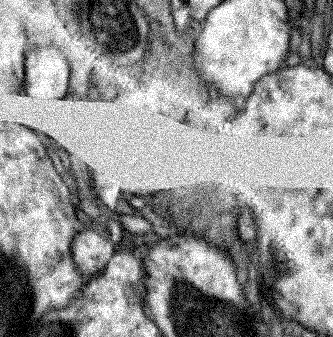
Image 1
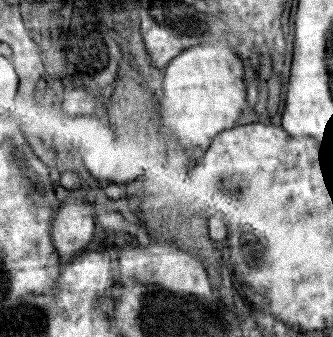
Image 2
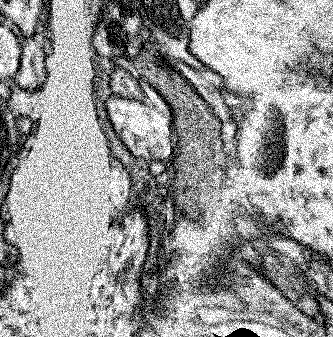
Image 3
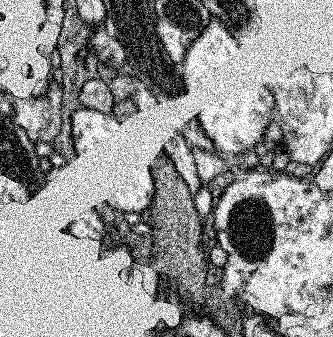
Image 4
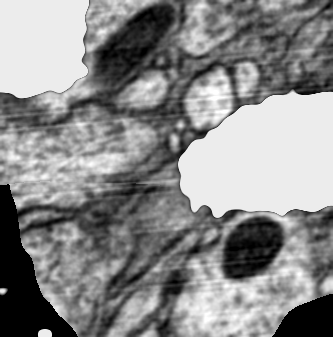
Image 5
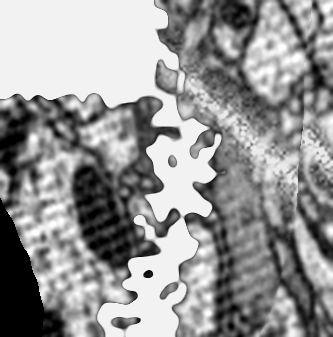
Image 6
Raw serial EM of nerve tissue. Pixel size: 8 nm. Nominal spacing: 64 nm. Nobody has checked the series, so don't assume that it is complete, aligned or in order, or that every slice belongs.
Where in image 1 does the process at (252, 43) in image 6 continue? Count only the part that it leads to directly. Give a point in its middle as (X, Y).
(246, 37)

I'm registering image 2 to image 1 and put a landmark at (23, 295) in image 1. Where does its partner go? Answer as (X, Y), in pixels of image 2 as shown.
(0, 274)

